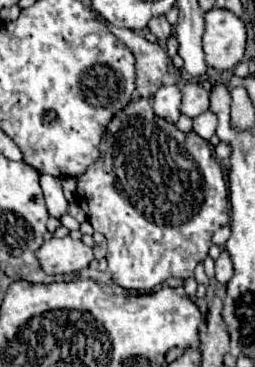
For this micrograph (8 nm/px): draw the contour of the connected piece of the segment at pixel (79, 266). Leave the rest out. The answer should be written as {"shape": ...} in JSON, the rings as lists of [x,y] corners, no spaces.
{"shape":[[[71,236],[47,240],[37,252],[39,264],[47,274],[71,274],[85,270],[93,260],[93,248]]]}

